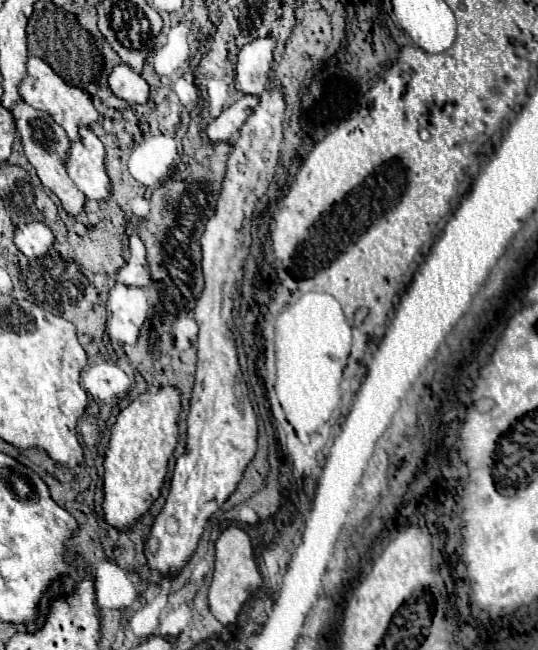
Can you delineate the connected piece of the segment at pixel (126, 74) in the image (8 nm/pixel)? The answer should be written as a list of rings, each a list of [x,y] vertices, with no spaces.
[[[120,64],[112,70],[108,86],[118,98],[128,100],[130,104],[146,104],[150,98],[150,86],[146,80],[126,64]]]

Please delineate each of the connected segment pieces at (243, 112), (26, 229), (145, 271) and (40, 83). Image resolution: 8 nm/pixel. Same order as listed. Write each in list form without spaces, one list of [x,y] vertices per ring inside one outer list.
[[[246,94],[238,102],[234,102],[230,108],[222,110],[220,116],[208,124],[208,138],[212,142],[230,140],[242,128],[246,118],[254,112],[256,104],[258,104],[258,96]]]
[[[32,222],[26,226],[18,226],[14,234],[14,244],[28,258],[44,256],[54,246],[52,230],[42,222]]]
[[[136,234],[128,238],[128,250],[130,250],[128,262],[116,276],[118,282],[124,286],[140,286],[140,288],[150,286],[152,278],[150,278],[150,266],[146,260],[146,250],[142,240]]]
[[[36,56],[28,58],[28,76],[26,76],[26,80],[22,80],[20,96],[32,108],[48,112],[66,130],[66,134],[72,142],[80,140],[80,134],[78,134],[80,126],[92,126],[100,118],[98,110],[92,104],[92,98],[84,90],[66,84],[56,72],[52,72],[52,68],[44,60],[38,60]]]

